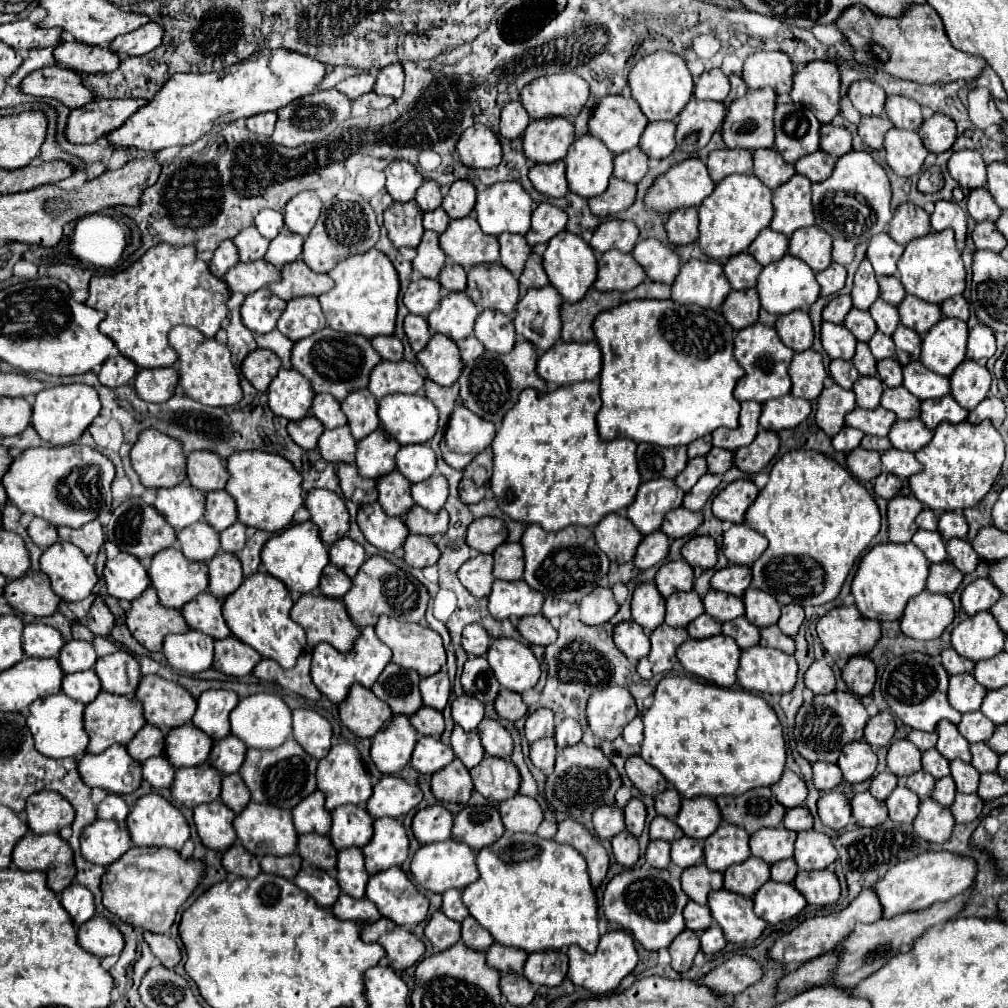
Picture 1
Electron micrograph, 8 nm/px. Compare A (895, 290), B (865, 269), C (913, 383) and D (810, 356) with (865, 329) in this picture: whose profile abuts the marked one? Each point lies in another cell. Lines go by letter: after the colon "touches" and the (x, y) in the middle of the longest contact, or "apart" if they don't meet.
A: apart
B: touches (860, 309)
C: apart
D: apart

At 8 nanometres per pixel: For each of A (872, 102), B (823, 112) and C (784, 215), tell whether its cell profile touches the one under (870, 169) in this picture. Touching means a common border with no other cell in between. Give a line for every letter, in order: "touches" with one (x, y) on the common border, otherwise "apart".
A: apart
B: apart
C: touches (812, 204)

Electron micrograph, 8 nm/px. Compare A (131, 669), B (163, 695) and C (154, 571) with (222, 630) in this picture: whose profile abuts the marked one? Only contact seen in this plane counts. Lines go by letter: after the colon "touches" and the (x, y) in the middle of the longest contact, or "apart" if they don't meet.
A: apart
B: apart
C: touches (193, 598)

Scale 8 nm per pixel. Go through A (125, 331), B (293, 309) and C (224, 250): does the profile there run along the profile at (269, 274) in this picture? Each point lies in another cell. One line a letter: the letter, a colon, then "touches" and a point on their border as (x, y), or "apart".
A: touches (227, 285)
B: apart
C: touches (229, 269)

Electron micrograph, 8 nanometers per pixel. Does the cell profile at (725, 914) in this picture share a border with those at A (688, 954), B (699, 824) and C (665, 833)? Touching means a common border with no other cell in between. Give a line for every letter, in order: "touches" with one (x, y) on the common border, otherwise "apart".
A: apart
B: apart
C: apart

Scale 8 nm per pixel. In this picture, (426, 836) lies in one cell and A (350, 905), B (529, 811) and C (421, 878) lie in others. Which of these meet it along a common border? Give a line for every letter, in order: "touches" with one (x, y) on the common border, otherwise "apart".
A: apart
B: apart
C: touches (436, 841)

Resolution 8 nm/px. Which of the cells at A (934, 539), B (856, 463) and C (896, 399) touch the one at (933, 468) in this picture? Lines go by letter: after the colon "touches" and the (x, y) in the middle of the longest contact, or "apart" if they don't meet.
A: apart
B: apart
C: apart

